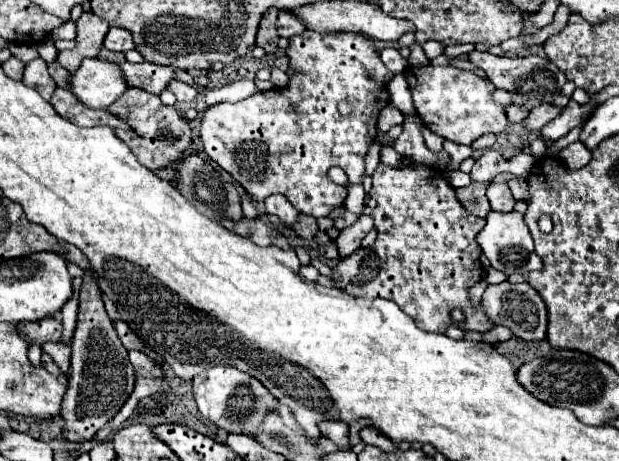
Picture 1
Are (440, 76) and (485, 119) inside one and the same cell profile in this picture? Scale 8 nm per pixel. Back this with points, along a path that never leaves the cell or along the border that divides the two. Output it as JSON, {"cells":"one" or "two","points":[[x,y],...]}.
{"cells":"one","points":[[466,105]]}

